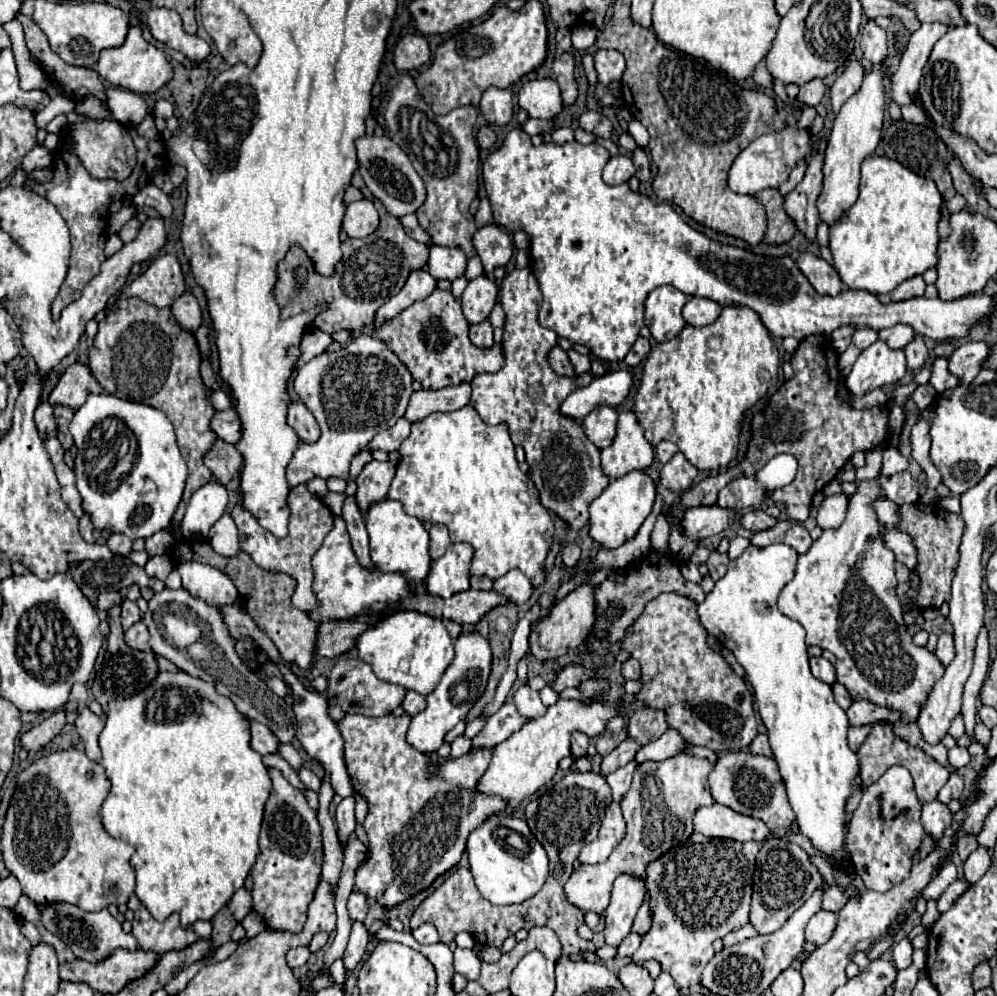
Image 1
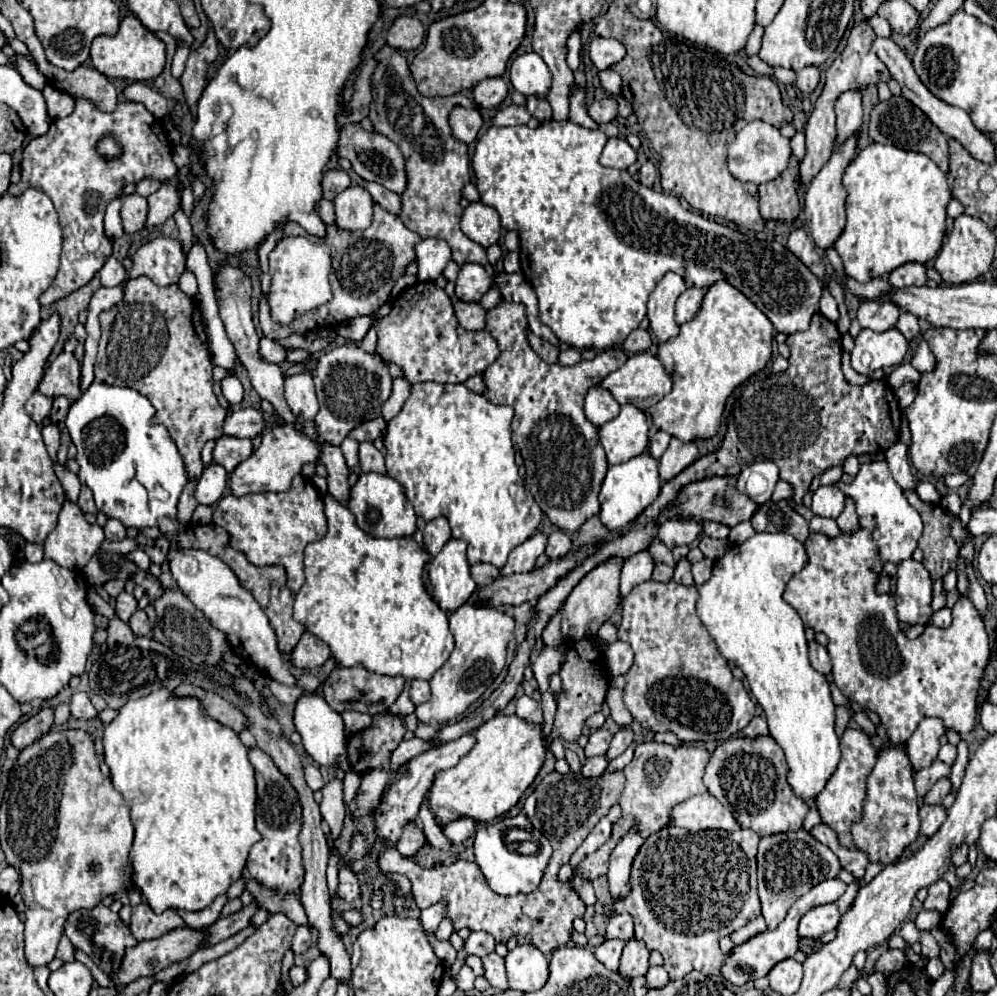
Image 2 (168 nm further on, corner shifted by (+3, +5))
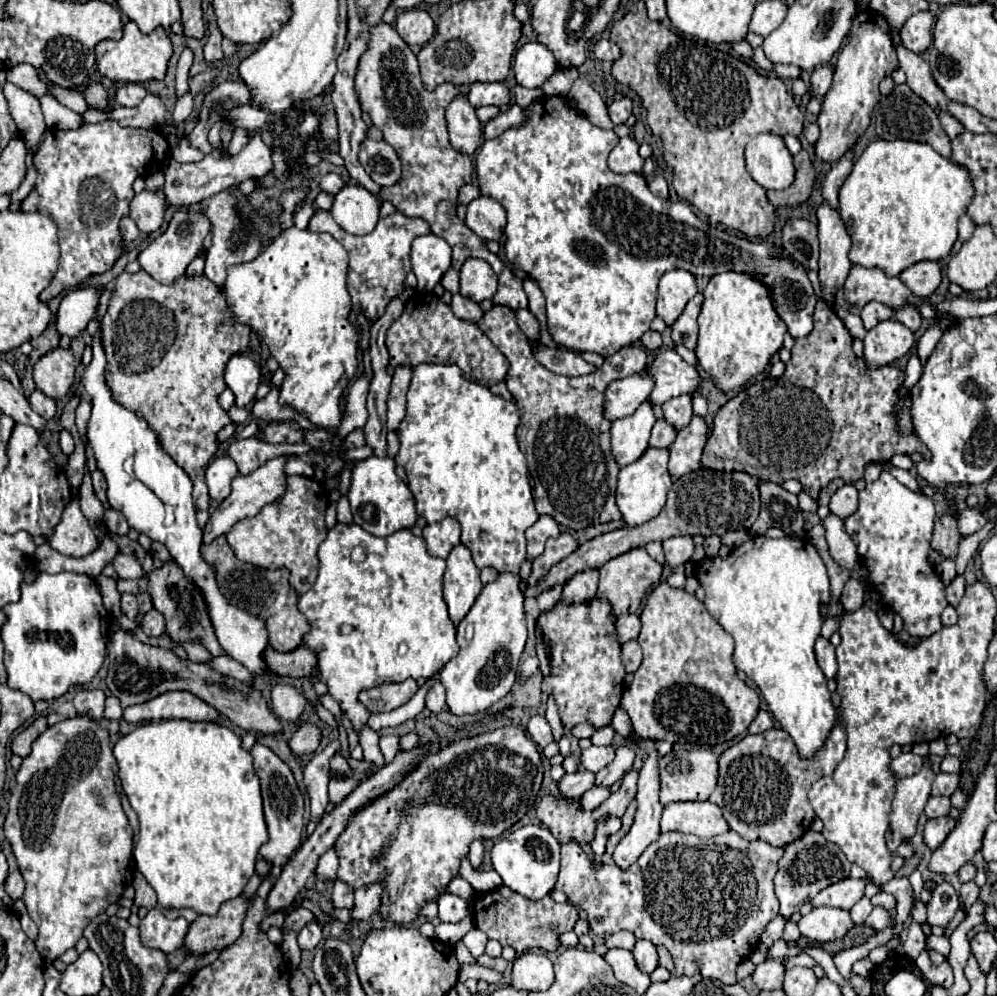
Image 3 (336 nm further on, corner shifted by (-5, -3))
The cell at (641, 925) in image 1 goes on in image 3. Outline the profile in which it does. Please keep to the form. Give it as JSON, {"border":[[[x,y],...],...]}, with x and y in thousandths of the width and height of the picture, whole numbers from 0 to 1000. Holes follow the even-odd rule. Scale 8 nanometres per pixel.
{"border":[[[621,935],[621,937],[615,937],[613,941],[607,943],[607,949],[609,951],[623,951],[623,953],[635,953],[637,949],[637,939],[633,935]]]}

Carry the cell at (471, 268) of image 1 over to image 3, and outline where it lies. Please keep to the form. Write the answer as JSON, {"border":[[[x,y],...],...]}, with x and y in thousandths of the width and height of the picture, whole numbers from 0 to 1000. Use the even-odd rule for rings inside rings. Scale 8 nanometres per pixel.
{"border":[[[450,268],[448,274],[444,274],[444,278],[442,278],[442,286],[444,286],[448,292],[458,294],[458,292],[460,292],[460,274]]]}

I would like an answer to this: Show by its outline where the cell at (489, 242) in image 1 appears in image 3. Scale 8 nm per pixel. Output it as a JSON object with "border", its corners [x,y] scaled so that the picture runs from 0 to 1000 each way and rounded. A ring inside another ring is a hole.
{"border":[[[480,196],[468,206],[466,224],[484,242],[501,242],[507,230],[507,210],[494,198]]]}

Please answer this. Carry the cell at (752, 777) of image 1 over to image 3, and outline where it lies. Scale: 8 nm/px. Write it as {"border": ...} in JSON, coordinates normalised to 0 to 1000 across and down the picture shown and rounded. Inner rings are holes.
{"border":[[[838,726],[825,752],[817,760],[805,762],[797,752],[797,744],[785,732],[769,732],[759,738],[749,738],[747,742],[733,748],[721,760],[721,786],[713,796],[711,804],[721,808],[731,832],[741,836],[751,844],[767,844],[777,850],[787,850],[801,842],[815,826],[817,816],[811,808],[809,796],[817,784],[821,784],[827,774],[836,774],[848,758],[848,732]]]}

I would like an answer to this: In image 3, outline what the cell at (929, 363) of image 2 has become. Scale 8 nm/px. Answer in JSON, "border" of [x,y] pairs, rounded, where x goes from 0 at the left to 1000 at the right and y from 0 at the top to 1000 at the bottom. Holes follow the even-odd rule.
{"border":[[[936,324],[924,338],[922,338],[922,344],[920,344],[920,356],[924,358],[924,364],[930,362],[930,358],[934,356],[934,352],[938,350],[942,338],[946,336],[946,332],[942,330],[940,324]]]}

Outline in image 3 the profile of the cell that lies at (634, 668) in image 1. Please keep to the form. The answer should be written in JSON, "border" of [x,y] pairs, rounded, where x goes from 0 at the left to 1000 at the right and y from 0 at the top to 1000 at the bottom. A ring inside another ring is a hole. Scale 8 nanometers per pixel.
{"border":[[[629,644],[625,646],[625,666],[627,666],[627,674],[635,676],[641,668],[643,668],[643,650],[639,644]]]}

